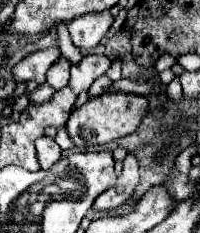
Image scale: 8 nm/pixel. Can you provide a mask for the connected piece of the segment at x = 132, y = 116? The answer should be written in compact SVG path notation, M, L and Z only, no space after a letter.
M108 91L100 97L90 97L80 109L72 111L66 123L66 129L74 145L80 149L90 145L106 145L120 137L132 135L140 127L142 117L148 113L148 107L150 107L150 101L146 97L140 97L134 93L122 93L122 91Z

